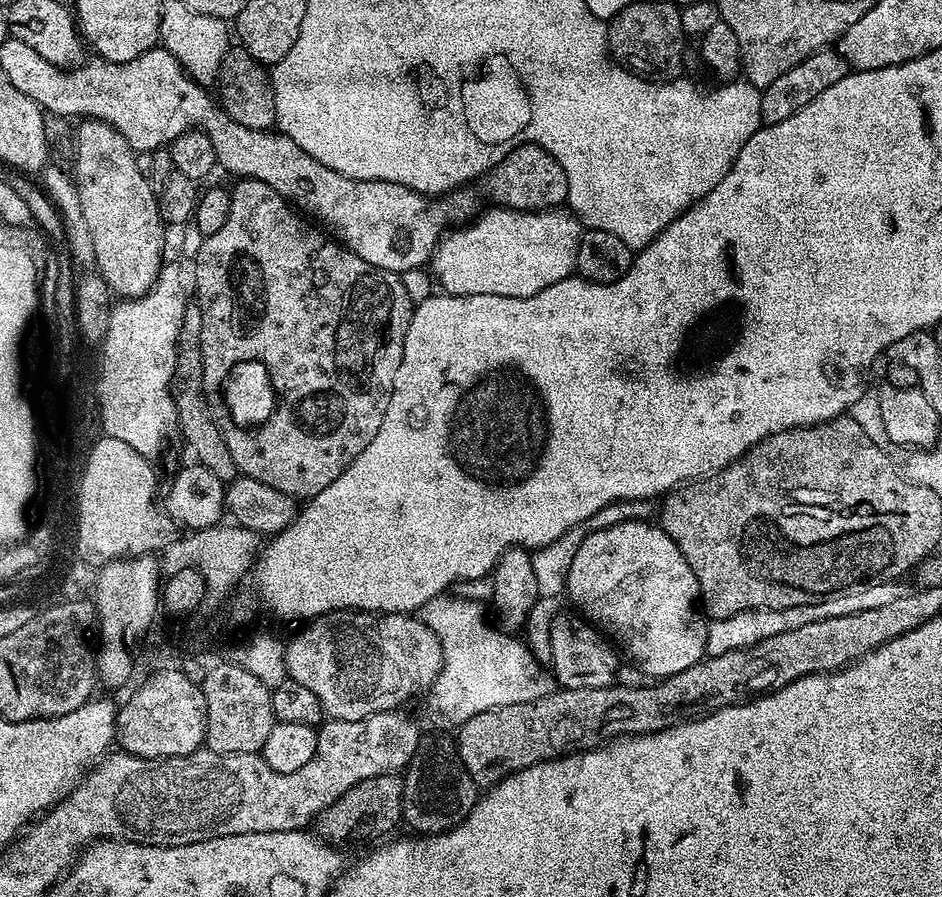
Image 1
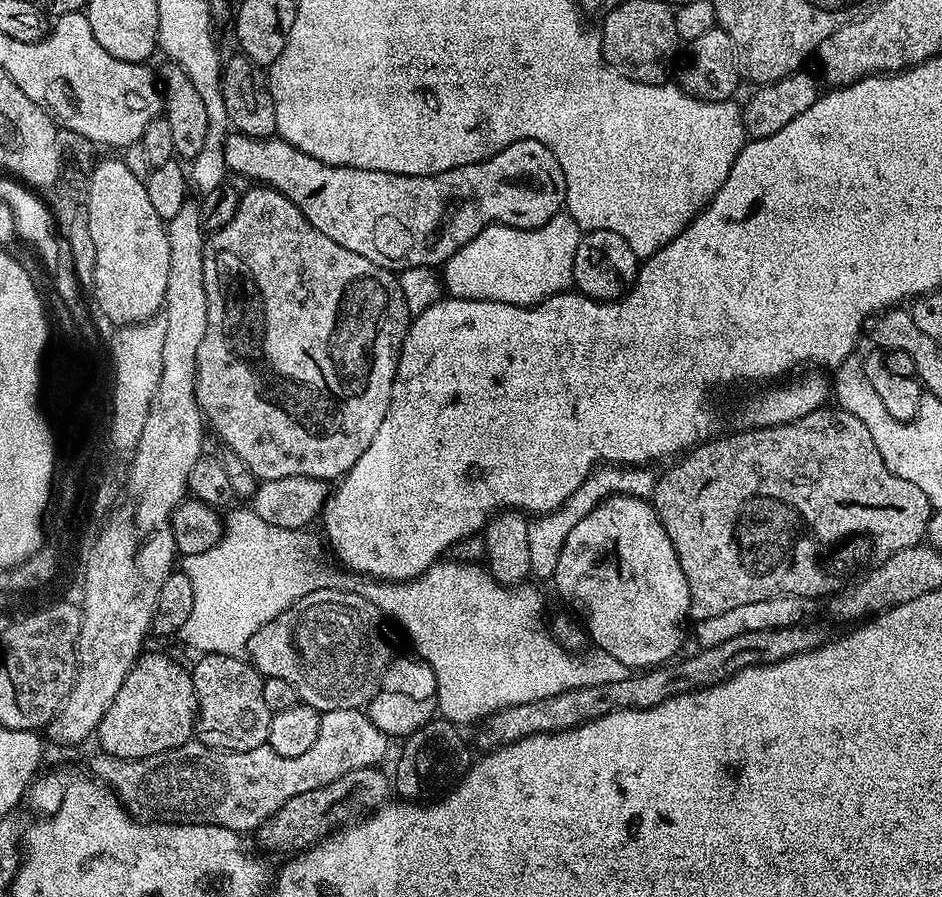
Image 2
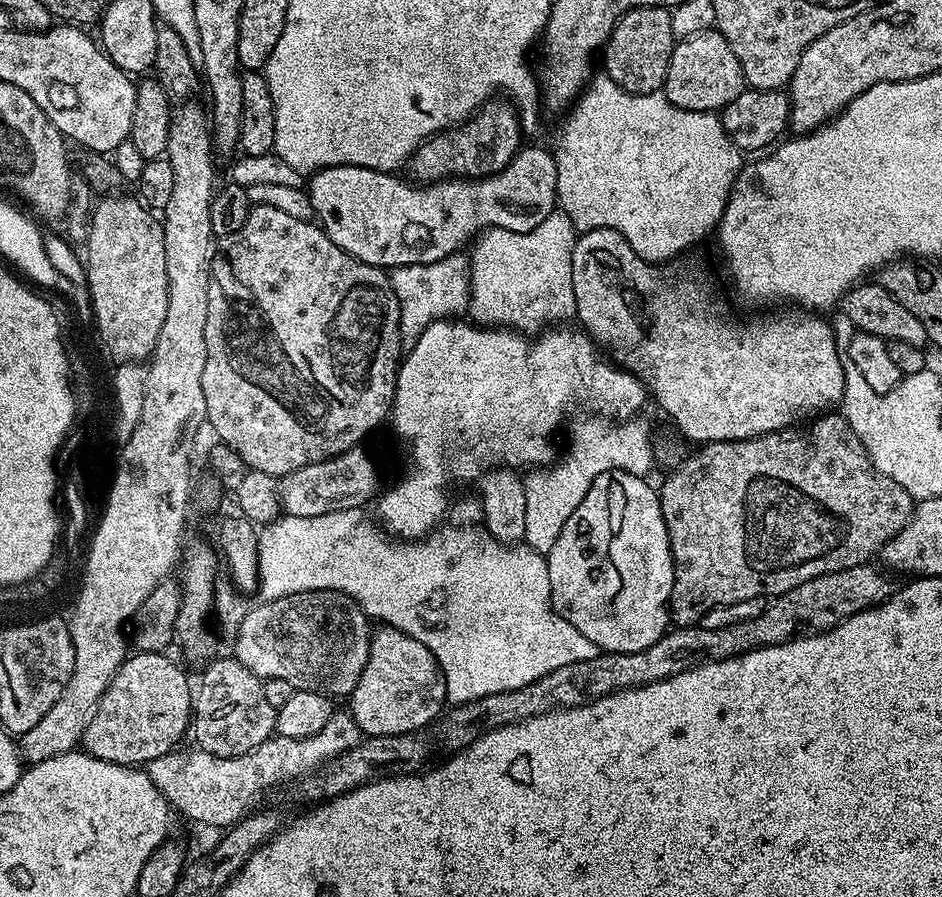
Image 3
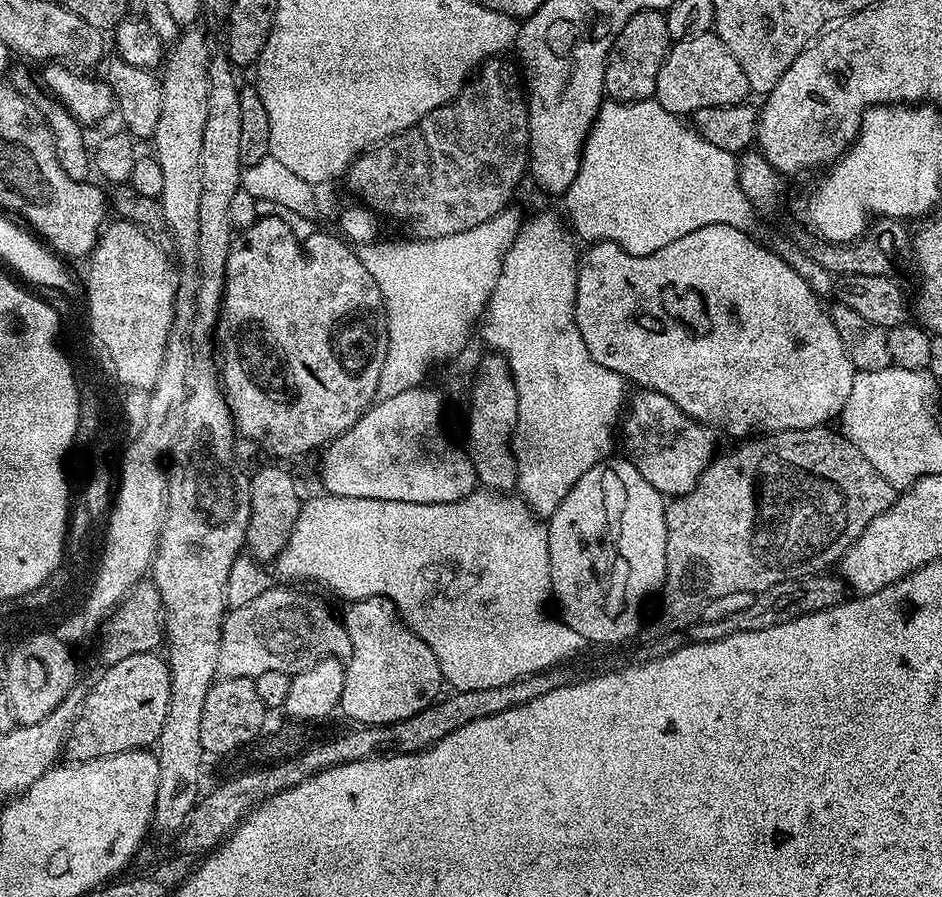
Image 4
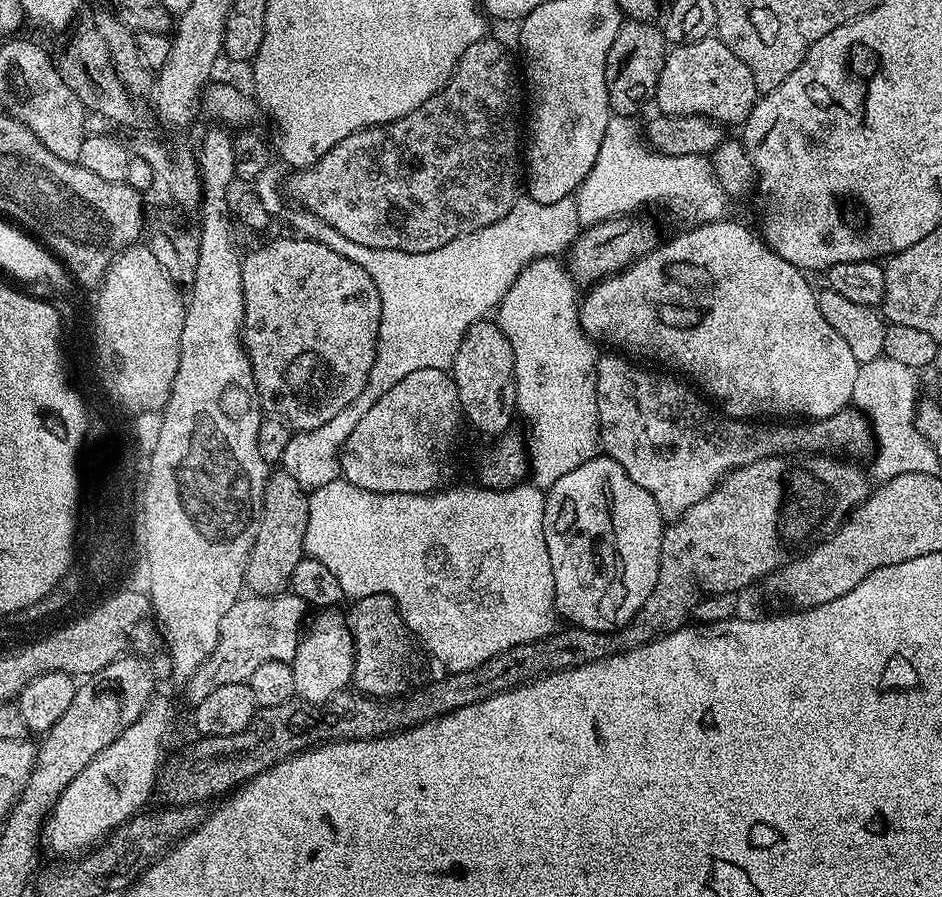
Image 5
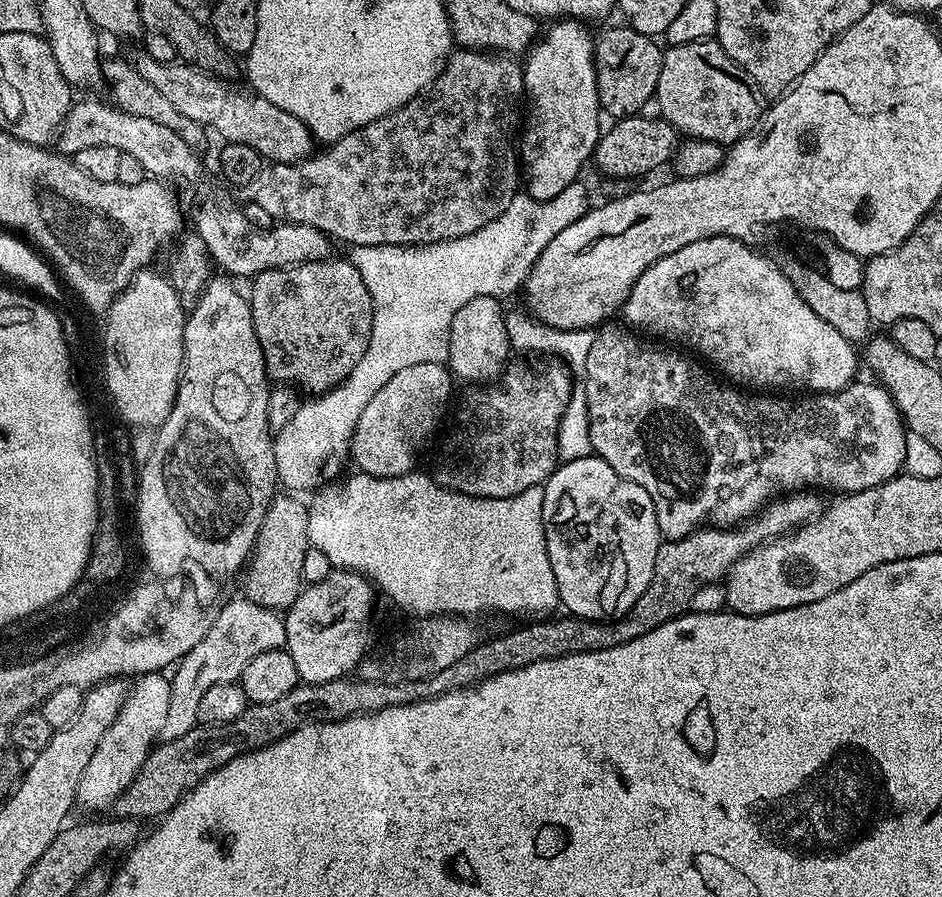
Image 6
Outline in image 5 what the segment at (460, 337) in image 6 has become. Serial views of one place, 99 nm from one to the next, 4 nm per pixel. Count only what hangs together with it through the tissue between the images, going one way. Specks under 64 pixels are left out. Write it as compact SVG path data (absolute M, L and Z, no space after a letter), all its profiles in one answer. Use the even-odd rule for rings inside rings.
M485 318L477 322L474 326L470 326L470 330L466 330L466 334L462 338L462 344L458 346L458 354L454 354L454 362L450 369L450 375L454 383L456 383L456 388L458 390L458 398L460 399L460 410L465 421L468 420L477 428L480 432L485 432L488 438L495 438L507 431L513 425L512 415L515 417L517 415L518 409L516 406L516 379L514 378L514 350L510 350L510 342L506 338L506 334L502 334L500 325L493 322L491 319Z

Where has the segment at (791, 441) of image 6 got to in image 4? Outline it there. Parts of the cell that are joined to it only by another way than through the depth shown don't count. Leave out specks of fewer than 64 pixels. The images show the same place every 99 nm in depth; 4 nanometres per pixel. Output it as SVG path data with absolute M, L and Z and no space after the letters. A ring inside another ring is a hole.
M647 390L637 391L637 396L631 397L626 411L622 416L622 436L624 432L624 452L623 455L658 490L665 498L675 498L684 496L698 482L698 478L708 469L714 457L717 455L716 440L713 429L706 424L699 424L694 418L690 418L679 408L666 394L649 392Z

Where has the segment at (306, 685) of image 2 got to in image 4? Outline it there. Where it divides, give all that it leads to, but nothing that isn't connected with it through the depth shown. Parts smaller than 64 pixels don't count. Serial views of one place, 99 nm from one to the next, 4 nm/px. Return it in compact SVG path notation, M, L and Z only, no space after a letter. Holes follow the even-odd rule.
M271 586L264 593L259 594L258 598L251 599L244 606L238 606L231 609L224 617L224 625L220 631L220 649L218 650L218 673L221 677L229 676L230 678L242 678L243 676L255 678L258 674L266 674L266 670L282 670L282 674L294 677L299 672L307 672L309 668L313 668L319 660L327 660L329 658L348 658L351 654L350 637L344 628L344 621L339 615L332 613L332 608L324 600L319 600L316 596L311 596L308 592L295 592L295 587L284 586L288 588L277 588Z

